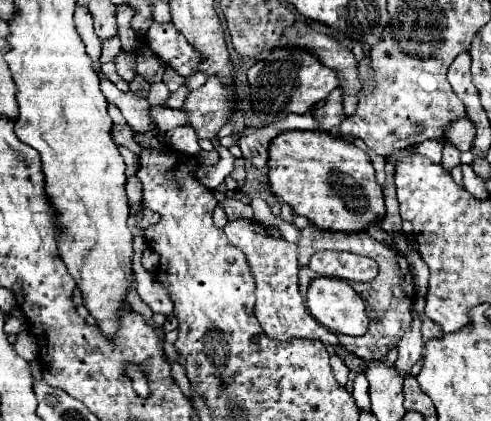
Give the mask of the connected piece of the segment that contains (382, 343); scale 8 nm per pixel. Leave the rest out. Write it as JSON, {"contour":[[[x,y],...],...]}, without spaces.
{"contour":[[[309,226],[303,230],[303,237],[301,237],[301,241],[297,243],[297,245],[299,245],[299,261],[301,261],[301,271],[299,271],[299,289],[303,296],[306,295],[310,282],[313,279],[320,277],[319,274],[311,271],[309,268],[309,257],[315,253],[313,243],[316,245],[315,247],[319,249],[351,251],[353,253],[357,253],[357,255],[369,255],[371,259],[375,259],[375,261],[377,261],[377,265],[379,265],[379,273],[377,273],[377,277],[375,277],[371,283],[357,283],[357,281],[353,281],[355,291],[363,297],[365,305],[369,307],[369,329],[367,329],[367,333],[365,333],[365,335],[361,335],[361,337],[343,337],[343,339],[339,339],[339,343],[341,343],[349,353],[353,353],[353,355],[357,355],[357,357],[361,357],[361,359],[365,359],[365,361],[385,357],[385,355],[387,355],[387,351],[389,351],[389,349],[393,349],[393,347],[397,345],[397,341],[403,337],[403,333],[411,327],[411,307],[413,307],[415,287],[413,287],[413,277],[411,277],[411,273],[409,273],[409,265],[407,265],[405,257],[401,257],[393,247],[387,247],[387,245],[383,245],[383,243],[375,241],[367,231],[357,231],[357,233],[345,234],[334,231],[321,231],[315,226]]]}

